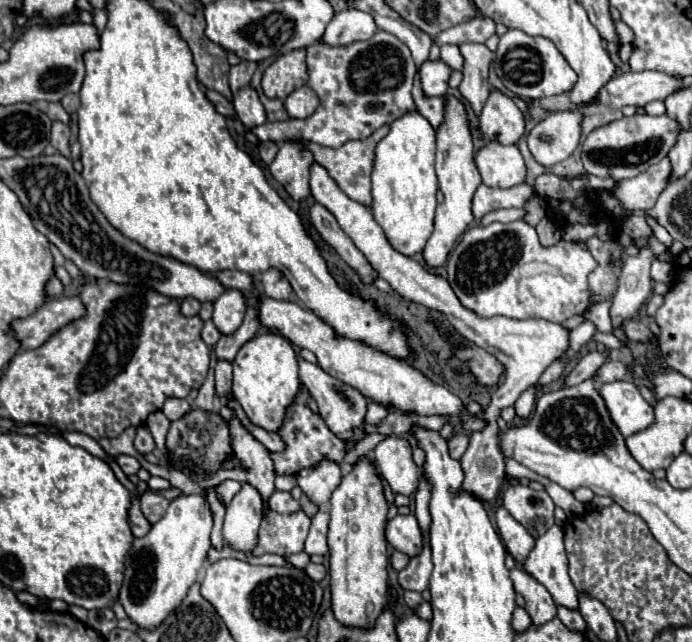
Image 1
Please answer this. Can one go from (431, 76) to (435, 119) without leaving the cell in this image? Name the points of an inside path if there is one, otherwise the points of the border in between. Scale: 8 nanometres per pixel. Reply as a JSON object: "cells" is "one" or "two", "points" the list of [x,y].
{"cells":"two","points":[[418,72],[421,76],[421,83],[424,94],[429,97],[442,98]]}

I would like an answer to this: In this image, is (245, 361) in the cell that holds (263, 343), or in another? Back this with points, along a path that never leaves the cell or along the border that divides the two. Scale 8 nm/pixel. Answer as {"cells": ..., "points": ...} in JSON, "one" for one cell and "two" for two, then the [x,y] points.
{"cells":"one","points":[[260,366]]}

